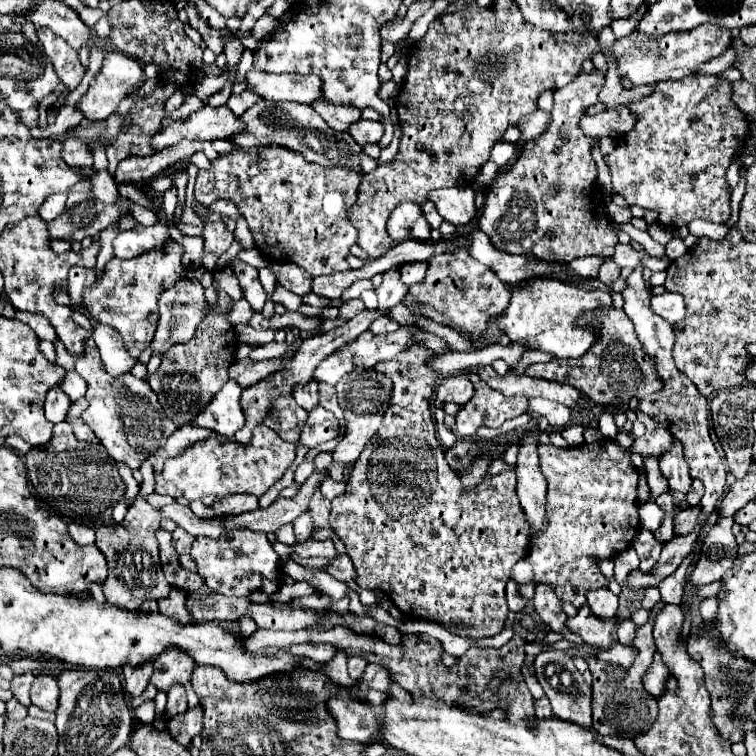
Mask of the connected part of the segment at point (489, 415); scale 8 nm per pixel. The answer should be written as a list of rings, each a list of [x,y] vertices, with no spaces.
[[[470,375],[470,381],[474,385],[474,397],[456,415],[454,433],[458,437],[470,437],[482,425],[500,427],[506,419],[526,413],[526,397],[504,397],[500,391],[488,389],[478,375]]]

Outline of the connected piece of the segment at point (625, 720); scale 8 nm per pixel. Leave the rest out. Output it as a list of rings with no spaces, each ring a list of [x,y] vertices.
[[[662,601],[654,607],[650,621],[646,625],[640,627],[634,645],[640,649],[638,659],[628,667],[628,677],[620,683],[608,681],[606,677],[606,663],[598,663],[594,657],[588,659],[588,667],[594,675],[594,683],[592,683],[592,691],[594,691],[594,703],[592,703],[592,715],[594,715],[594,729],[600,735],[624,735],[634,739],[636,735],[648,731],[648,727],[652,727],[656,715],[658,715],[658,705],[656,699],[652,699],[652,695],[648,695],[648,691],[644,691],[644,687],[640,685],[640,679],[644,675],[644,671],[648,669],[648,663],[652,661],[652,655],[656,651],[654,639],[652,639],[652,619],[656,617],[656,611],[660,609],[660,605],[664,605]]]

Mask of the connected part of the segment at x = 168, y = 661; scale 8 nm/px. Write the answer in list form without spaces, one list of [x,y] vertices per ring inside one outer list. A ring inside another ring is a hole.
[[[168,647],[166,651],[162,651],[156,661],[154,661],[154,675],[152,675],[152,683],[160,689],[160,691],[168,691],[172,687],[172,683],[186,683],[192,675],[194,669],[194,661],[192,657],[180,649],[180,647]]]

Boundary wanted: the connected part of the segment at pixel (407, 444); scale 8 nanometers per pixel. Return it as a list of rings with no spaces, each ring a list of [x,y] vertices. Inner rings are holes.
[[[410,347],[408,351],[404,351],[404,355],[396,355],[396,359],[390,359],[390,361],[384,361],[384,363],[378,363],[374,367],[376,373],[392,379],[392,395],[390,395],[390,403],[388,403],[388,409],[384,413],[384,419],[382,419],[382,429],[384,429],[384,439],[380,437],[374,437],[370,443],[366,443],[364,451],[360,453],[360,457],[356,459],[356,463],[352,465],[350,469],[350,477],[348,477],[348,483],[346,483],[346,491],[342,495],[338,495],[336,499],[332,499],[332,511],[330,511],[330,525],[334,527],[336,535],[344,541],[346,549],[348,549],[348,555],[356,567],[356,583],[364,589],[380,589],[382,593],[386,593],[390,597],[390,601],[408,617],[408,619],[426,619],[426,621],[438,621],[442,623],[444,627],[450,627],[450,625],[456,625],[456,623],[464,623],[464,625],[470,625],[472,629],[468,631],[460,631],[458,635],[462,637],[490,637],[490,635],[496,635],[502,631],[504,627],[504,621],[506,621],[506,615],[508,615],[508,605],[506,605],[506,595],[504,595],[504,589],[506,589],[506,583],[510,581],[510,569],[512,565],[516,563],[516,559],[520,559],[520,555],[526,553],[526,547],[528,547],[528,519],[526,519],[526,513],[524,509],[520,507],[518,503],[518,497],[516,497],[516,471],[514,469],[508,469],[504,473],[498,473],[494,475],[492,479],[488,481],[482,481],[478,485],[476,491],[472,493],[466,493],[462,489],[462,483],[458,479],[458,475],[448,467],[446,459],[444,459],[444,447],[438,439],[438,431],[436,431],[436,421],[432,417],[432,411],[430,411],[430,397],[434,393],[434,385],[438,381],[438,373],[432,371],[426,361],[430,359],[432,355],[428,355],[428,351],[424,351],[422,347]]]

